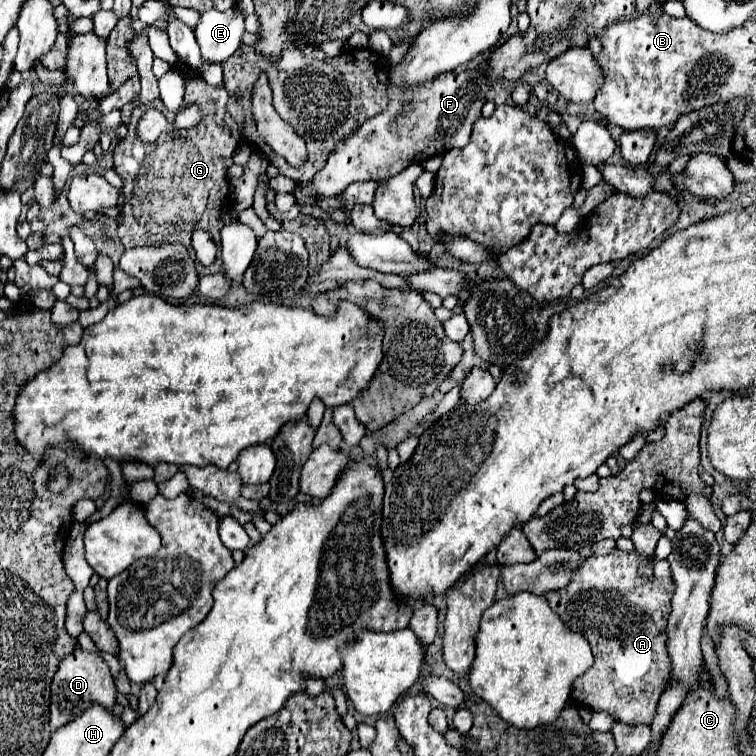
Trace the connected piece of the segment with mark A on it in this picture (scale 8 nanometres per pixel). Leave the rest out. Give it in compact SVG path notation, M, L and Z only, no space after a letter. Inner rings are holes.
M614 550L606 556L588 556L566 588L544 594L564 624L584 634L592 646L592 668L572 684L572 700L578 706L604 710L626 724L652 722L658 698L670 678L666 620L672 592L674 584L666 560L656 560L654 556L644 560L636 550ZM642 562L652 564L652 578L638 574Z

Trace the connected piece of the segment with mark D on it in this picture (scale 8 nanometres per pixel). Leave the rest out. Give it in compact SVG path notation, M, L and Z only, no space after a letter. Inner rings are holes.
M76 650L60 662L60 668L52 680L50 726L56 730L56 728L76 720L76 716L84 714L84 710L88 710L88 706L92 706L92 704L102 704L104 708L112 710L116 704L116 696L118 696L118 688L114 684L108 664L96 654Z

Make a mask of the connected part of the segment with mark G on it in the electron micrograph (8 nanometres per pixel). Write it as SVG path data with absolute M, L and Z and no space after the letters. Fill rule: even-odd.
M189 77L186 78L184 106L196 103L204 108L204 118L196 128L168 132L162 134L154 144L141 146L135 128L148 108L140 105L135 108L140 110L133 110L131 114L126 138L119 141L113 152L114 168L123 179L121 192L124 194L124 212L118 218L118 238L122 240L126 250L136 246L162 244L184 244L186 248L190 248L190 236L198 228L210 232L216 244L221 243L222 222L218 220L216 208L218 204L224 204L228 196L228 190L224 190L220 182L228 180L222 158L234 154L234 148L238 148L236 140L242 140L242 134L232 116L228 114L227 102L232 94L224 89L225 85L214 87L206 84L203 79L190 79L189 82L187 79ZM162 164L164 168L160 168ZM162 170L166 170L166 176ZM174 196L180 196L178 202L184 204L186 212L174 212ZM126 206L132 208L132 216L126 216Z

